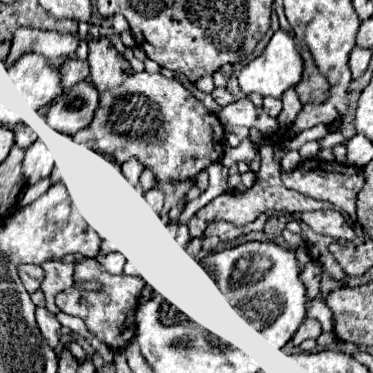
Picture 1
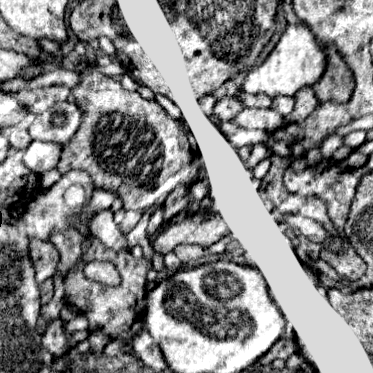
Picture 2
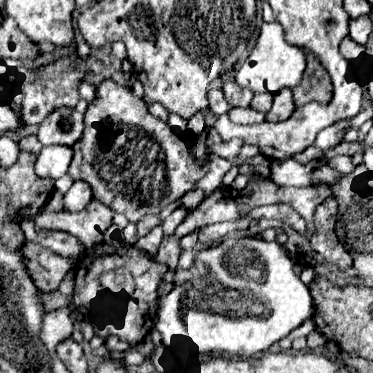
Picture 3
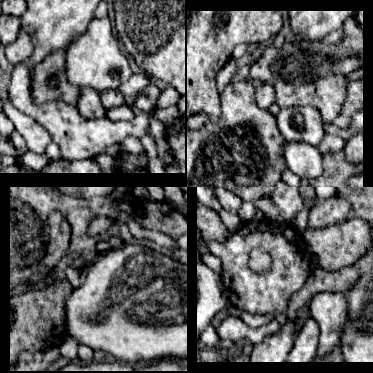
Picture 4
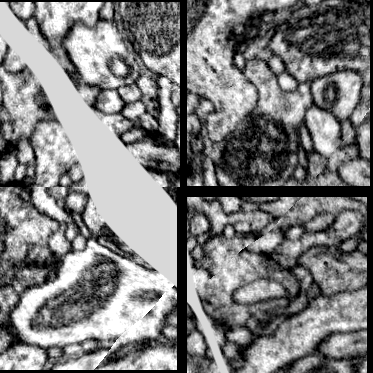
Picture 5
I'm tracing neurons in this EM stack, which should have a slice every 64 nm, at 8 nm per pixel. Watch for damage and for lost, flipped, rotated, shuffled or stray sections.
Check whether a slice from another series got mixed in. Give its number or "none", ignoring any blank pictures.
none

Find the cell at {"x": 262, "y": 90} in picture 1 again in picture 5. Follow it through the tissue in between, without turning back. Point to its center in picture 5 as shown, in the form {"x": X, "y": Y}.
{"x": 88, "y": 49}

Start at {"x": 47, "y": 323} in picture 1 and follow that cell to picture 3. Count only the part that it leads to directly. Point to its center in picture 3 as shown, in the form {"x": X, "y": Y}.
{"x": 76, "y": 361}

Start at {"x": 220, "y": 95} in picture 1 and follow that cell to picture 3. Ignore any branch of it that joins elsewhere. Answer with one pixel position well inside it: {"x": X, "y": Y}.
{"x": 218, "y": 104}

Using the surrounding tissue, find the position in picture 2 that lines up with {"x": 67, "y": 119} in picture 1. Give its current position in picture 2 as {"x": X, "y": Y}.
{"x": 52, "y": 134}

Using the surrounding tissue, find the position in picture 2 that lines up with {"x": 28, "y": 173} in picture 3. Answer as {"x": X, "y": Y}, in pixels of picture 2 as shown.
{"x": 20, "y": 166}

